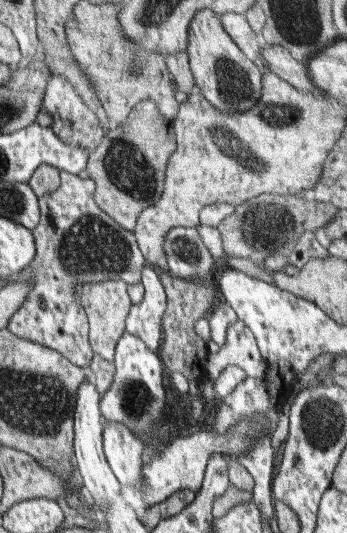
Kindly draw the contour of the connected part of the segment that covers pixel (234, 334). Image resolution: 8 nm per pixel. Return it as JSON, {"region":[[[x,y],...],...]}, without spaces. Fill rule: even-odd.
{"region":[[[241,321],[231,324],[227,331],[227,342],[221,350],[207,358],[205,370],[209,373],[211,383],[219,373],[228,366],[238,366],[246,372],[247,377],[261,380],[268,365],[263,359],[251,329]]]}

